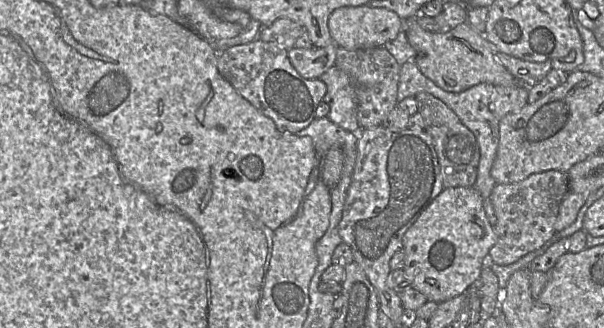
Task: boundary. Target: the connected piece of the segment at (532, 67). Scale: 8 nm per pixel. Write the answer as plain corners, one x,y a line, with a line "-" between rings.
496,51
498,61
523,85
532,87
540,82
553,68
551,62
535,62
516,58

